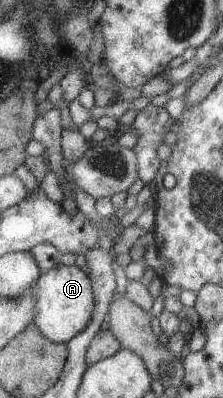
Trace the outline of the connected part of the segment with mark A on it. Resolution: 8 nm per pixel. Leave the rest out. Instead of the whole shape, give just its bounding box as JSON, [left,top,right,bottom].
[36,265,97,343]

